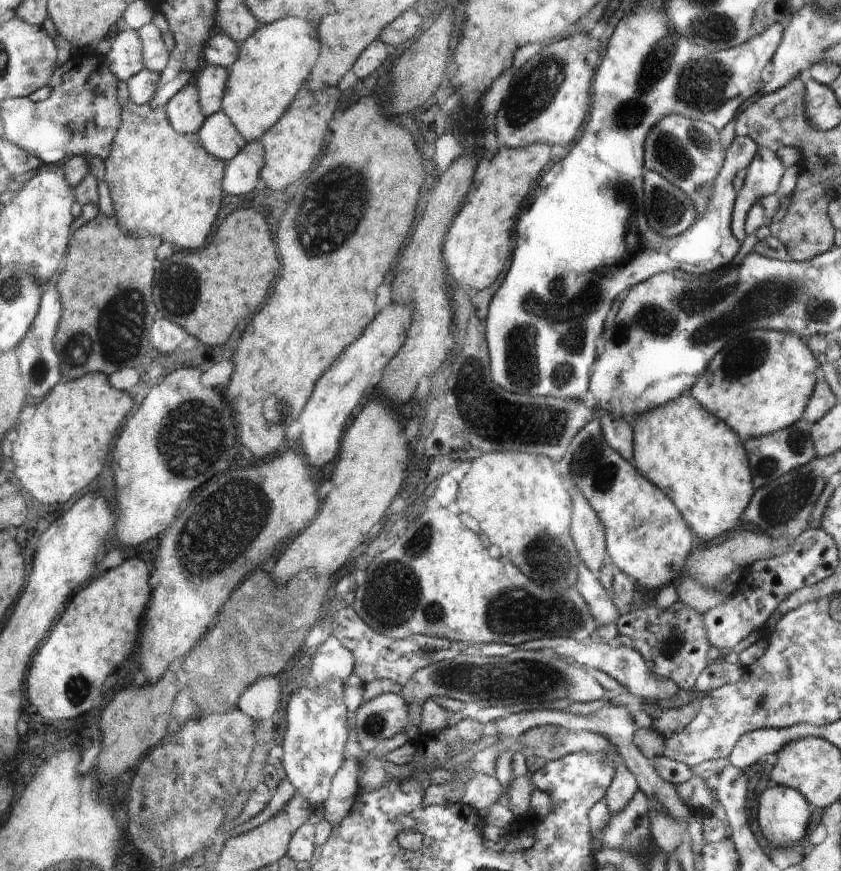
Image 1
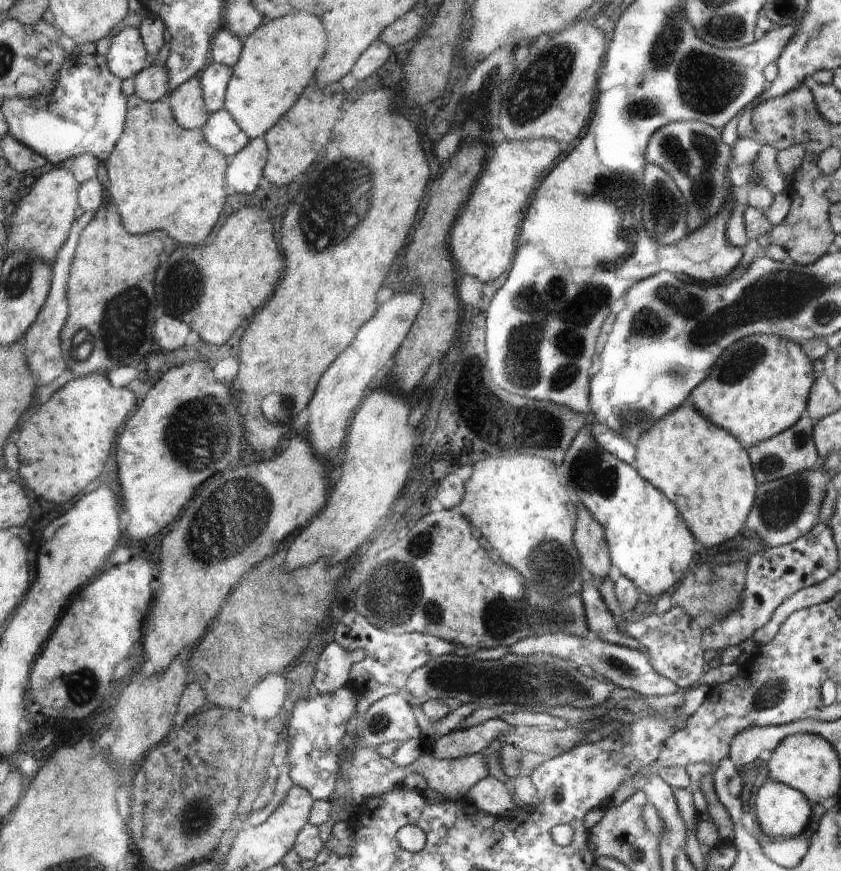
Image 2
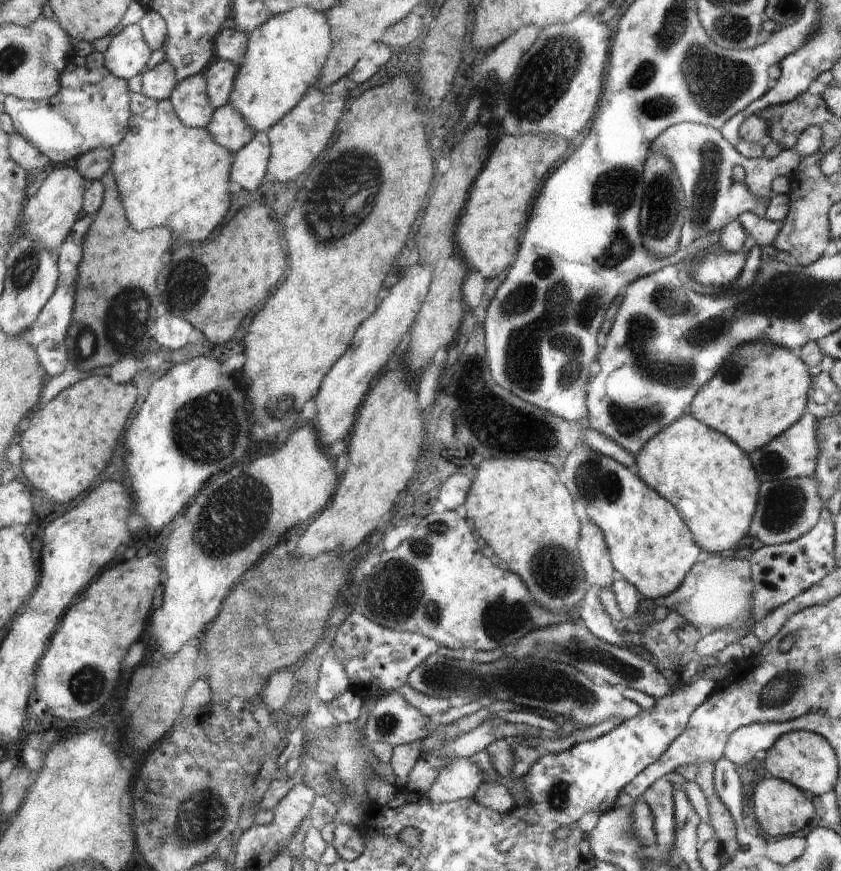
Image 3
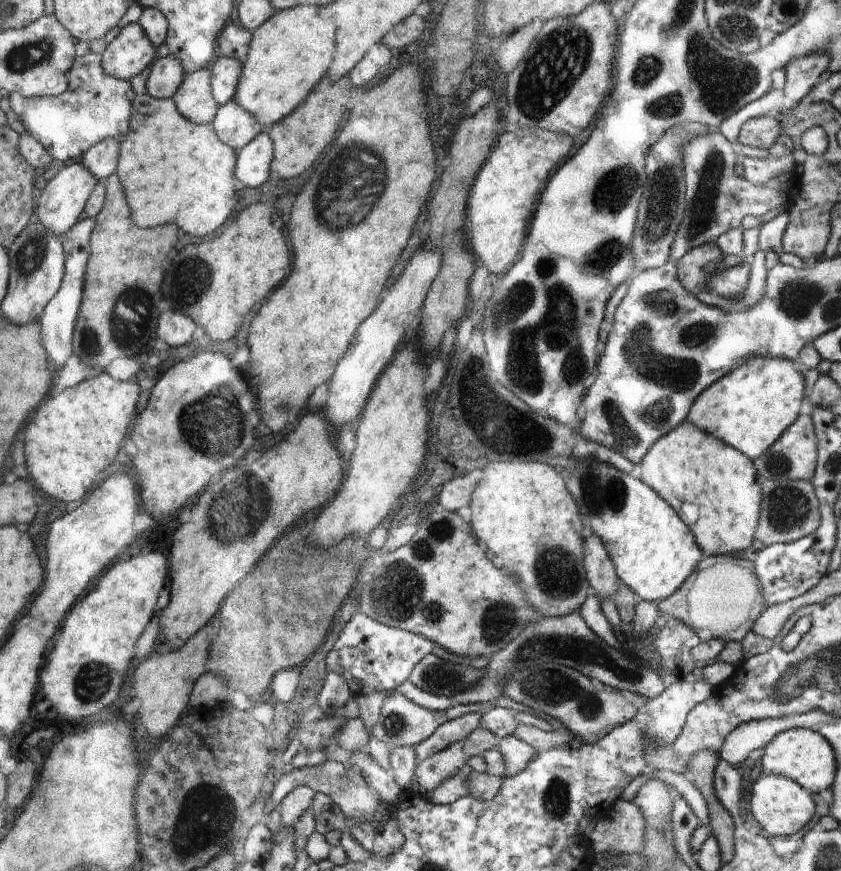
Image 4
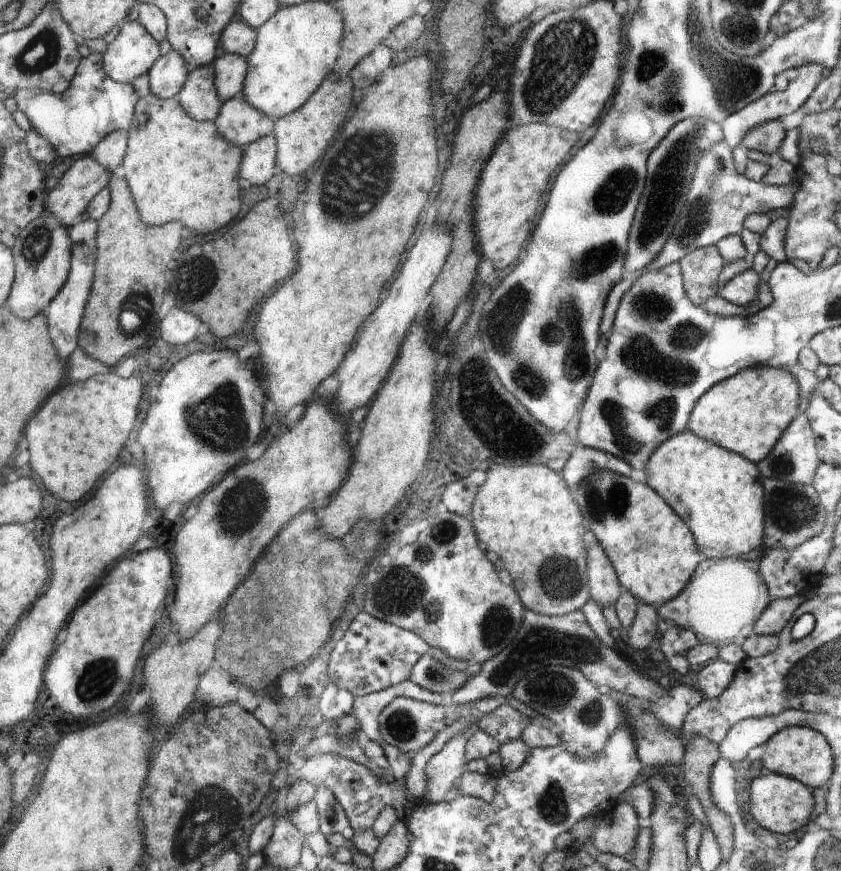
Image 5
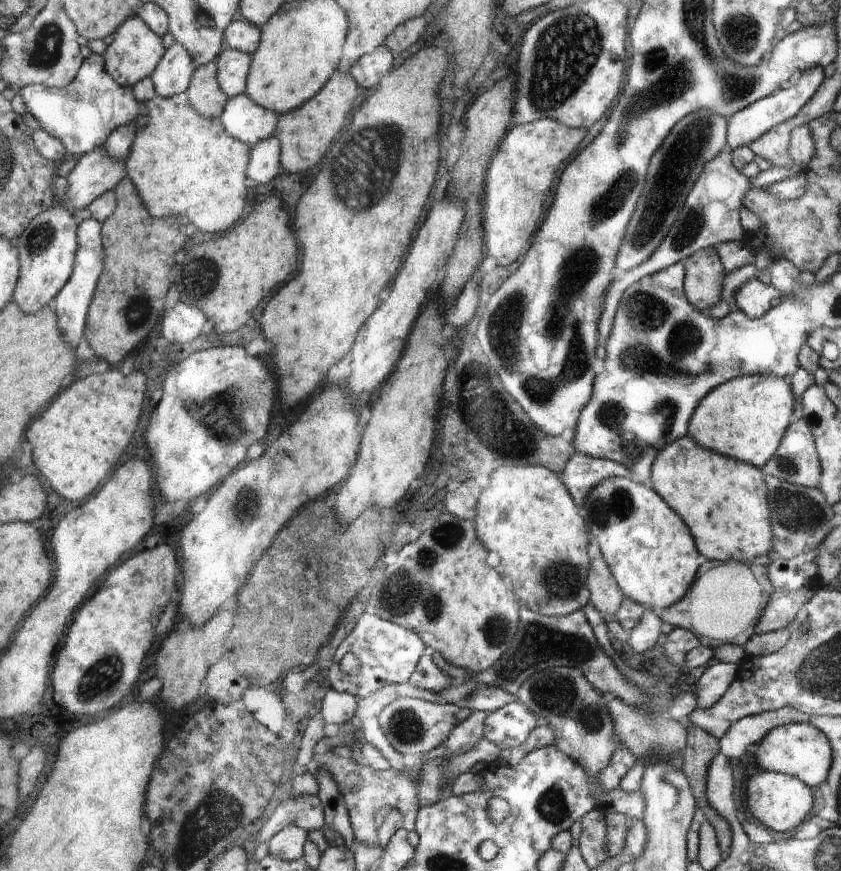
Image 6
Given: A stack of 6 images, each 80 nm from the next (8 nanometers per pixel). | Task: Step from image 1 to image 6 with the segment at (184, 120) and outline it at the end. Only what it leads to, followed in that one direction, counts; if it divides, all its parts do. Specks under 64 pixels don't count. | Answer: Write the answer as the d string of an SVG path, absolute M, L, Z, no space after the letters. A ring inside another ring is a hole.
M207 62L197 67L185 93L189 103L201 115L220 117L227 104L228 94L219 85L217 62Z

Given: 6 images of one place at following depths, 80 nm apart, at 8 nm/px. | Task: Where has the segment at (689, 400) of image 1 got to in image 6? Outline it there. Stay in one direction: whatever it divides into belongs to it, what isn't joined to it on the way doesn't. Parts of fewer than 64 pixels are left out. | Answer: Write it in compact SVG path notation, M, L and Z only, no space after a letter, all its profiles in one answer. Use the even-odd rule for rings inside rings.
M690 436L682 437L666 446L656 458L650 480L652 488L664 494L680 514L684 514L684 522L692 526L691 534L696 534L696 546L700 546L700 554L708 562L740 561L750 564L756 556L762 556L772 546L773 532L770 526L768 506L768 489L765 474L752 464L733 459L726 455L706 450L698 446Z

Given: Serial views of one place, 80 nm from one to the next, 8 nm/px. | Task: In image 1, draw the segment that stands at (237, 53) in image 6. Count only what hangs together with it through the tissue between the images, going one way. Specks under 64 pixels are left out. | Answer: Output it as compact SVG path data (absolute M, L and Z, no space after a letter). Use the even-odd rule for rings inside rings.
M206 64L196 75L196 86L199 89L200 106L203 113L209 117L222 108L223 94L226 92L229 70L223 66Z

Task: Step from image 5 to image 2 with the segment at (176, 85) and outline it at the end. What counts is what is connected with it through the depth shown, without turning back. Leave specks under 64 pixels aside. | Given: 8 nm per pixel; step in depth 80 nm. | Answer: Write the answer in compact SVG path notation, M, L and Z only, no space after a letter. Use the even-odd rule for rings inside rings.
M164 64L149 66L134 80L136 94L146 101L165 100L170 94L169 74Z

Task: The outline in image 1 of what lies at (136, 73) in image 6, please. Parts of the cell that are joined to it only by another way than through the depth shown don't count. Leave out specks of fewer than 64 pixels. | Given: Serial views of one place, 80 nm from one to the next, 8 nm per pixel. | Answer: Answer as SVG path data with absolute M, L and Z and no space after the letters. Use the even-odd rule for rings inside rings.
M134 29L116 32L111 39L111 49L105 55L110 72L118 81L128 81L142 68L142 47Z

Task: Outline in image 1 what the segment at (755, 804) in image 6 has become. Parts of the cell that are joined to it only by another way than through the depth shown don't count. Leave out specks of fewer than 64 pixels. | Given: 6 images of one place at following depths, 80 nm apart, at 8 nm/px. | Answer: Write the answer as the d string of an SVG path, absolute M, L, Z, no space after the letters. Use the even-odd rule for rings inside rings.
M775 784L760 794L756 816L762 834L774 847L791 847L806 836L810 808L799 790Z

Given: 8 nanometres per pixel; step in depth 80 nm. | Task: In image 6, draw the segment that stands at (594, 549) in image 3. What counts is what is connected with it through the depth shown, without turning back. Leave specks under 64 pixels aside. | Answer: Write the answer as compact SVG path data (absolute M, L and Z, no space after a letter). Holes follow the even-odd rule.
M604 558L592 560L588 586L591 589L592 605L596 607L596 610L599 610L600 614L614 615L613 618L615 618L625 594Z

